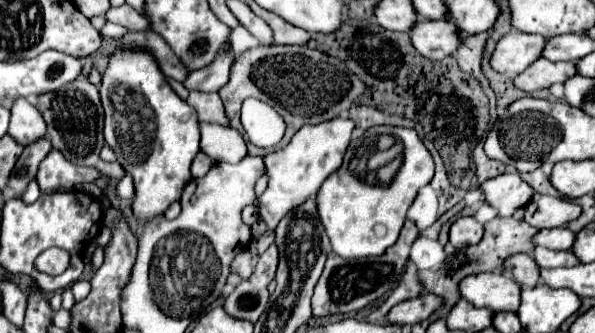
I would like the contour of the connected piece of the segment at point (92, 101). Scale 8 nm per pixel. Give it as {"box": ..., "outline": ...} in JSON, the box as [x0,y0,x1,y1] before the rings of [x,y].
{"box":[36,77,126,179],"outline":[[[78,77],[76,81],[64,85],[58,91],[36,97],[36,107],[48,125],[46,137],[52,141],[52,147],[60,149],[74,165],[96,167],[110,179],[122,179],[126,175],[118,163],[106,163],[100,159],[100,149],[104,145],[104,135],[102,135],[104,111],[94,83],[90,83],[84,77]]]}

